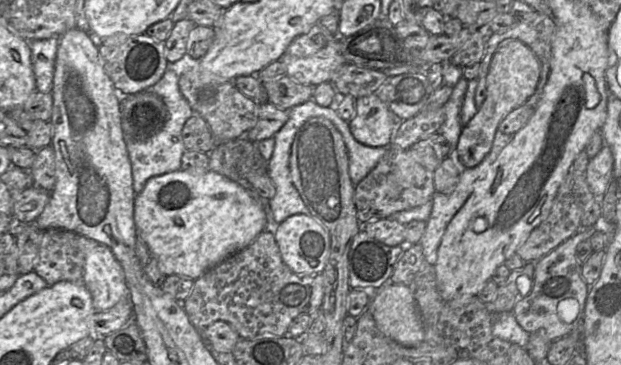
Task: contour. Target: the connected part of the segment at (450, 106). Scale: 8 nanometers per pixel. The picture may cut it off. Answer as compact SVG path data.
M461 78L453 88L449 100L444 105L445 120L439 130L451 145L451 151L456 150L456 146L463 130L460 114L464 102L468 80Z

